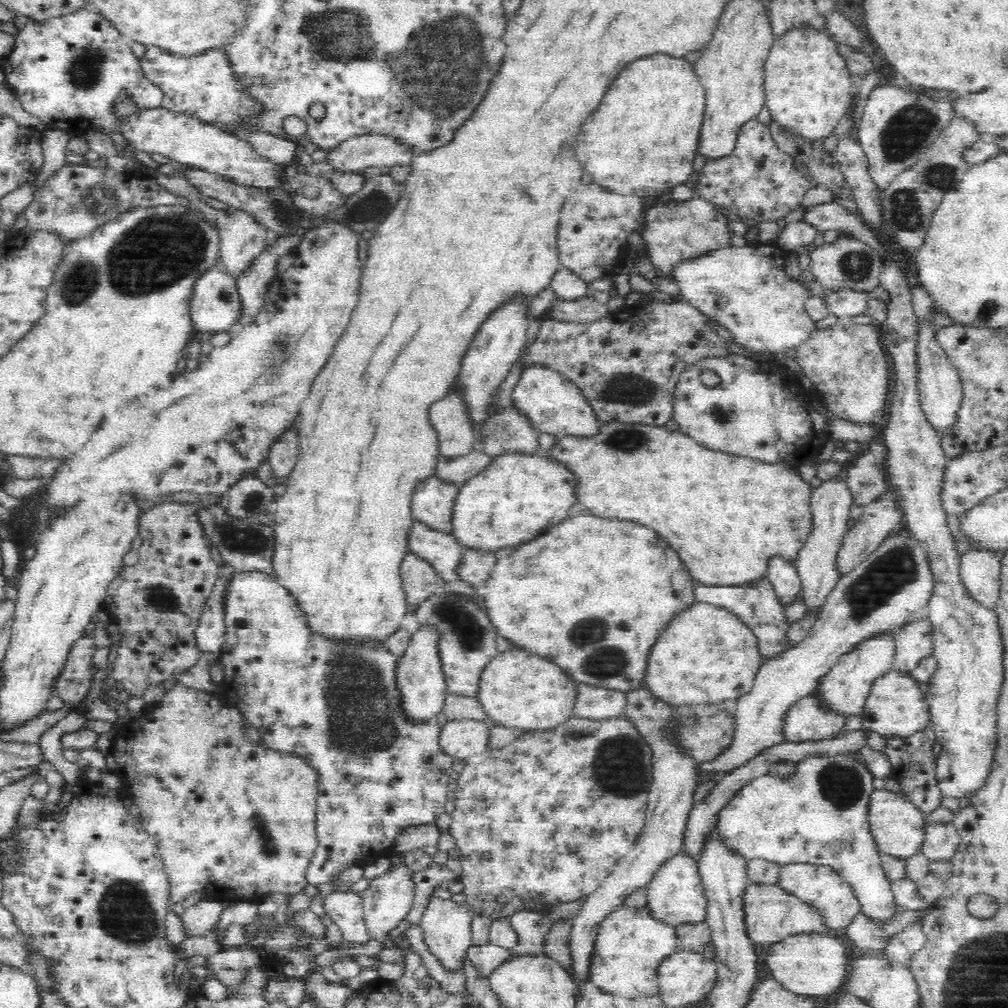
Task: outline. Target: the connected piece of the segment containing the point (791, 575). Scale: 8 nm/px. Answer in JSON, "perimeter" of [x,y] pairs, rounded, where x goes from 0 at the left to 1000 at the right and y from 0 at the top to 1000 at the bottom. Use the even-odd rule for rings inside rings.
{"perimeter":[[[766,554],[762,558],[759,573],[764,578],[772,599],[780,601],[794,594],[795,577],[786,558]]]}

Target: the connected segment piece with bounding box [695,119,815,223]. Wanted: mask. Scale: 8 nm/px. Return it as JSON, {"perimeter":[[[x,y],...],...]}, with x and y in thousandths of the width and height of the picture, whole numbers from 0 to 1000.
{"perimeter":[[[744,118],[734,124],[729,135],[727,148],[721,154],[700,159],[696,171],[691,176],[689,192],[708,203],[720,205],[732,214],[755,221],[756,219],[768,219],[778,215],[792,206],[796,202],[798,192],[808,183],[802,174],[790,168],[788,157],[772,148],[769,139],[764,134],[763,124],[753,121],[752,118]]]}

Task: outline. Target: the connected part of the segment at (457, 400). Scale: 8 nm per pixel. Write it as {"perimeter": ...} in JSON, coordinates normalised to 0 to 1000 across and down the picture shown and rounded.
{"perimeter":[[[453,387],[431,399],[426,407],[438,455],[460,452],[473,444],[474,435]]]}

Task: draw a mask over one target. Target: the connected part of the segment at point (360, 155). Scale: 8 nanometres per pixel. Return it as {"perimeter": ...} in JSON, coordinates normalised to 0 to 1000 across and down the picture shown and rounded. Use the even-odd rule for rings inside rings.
{"perimeter":[[[365,132],[348,135],[335,145],[324,149],[324,160],[331,168],[362,172],[365,168],[377,168],[379,165],[407,164],[410,145],[397,140],[388,133]]]}

